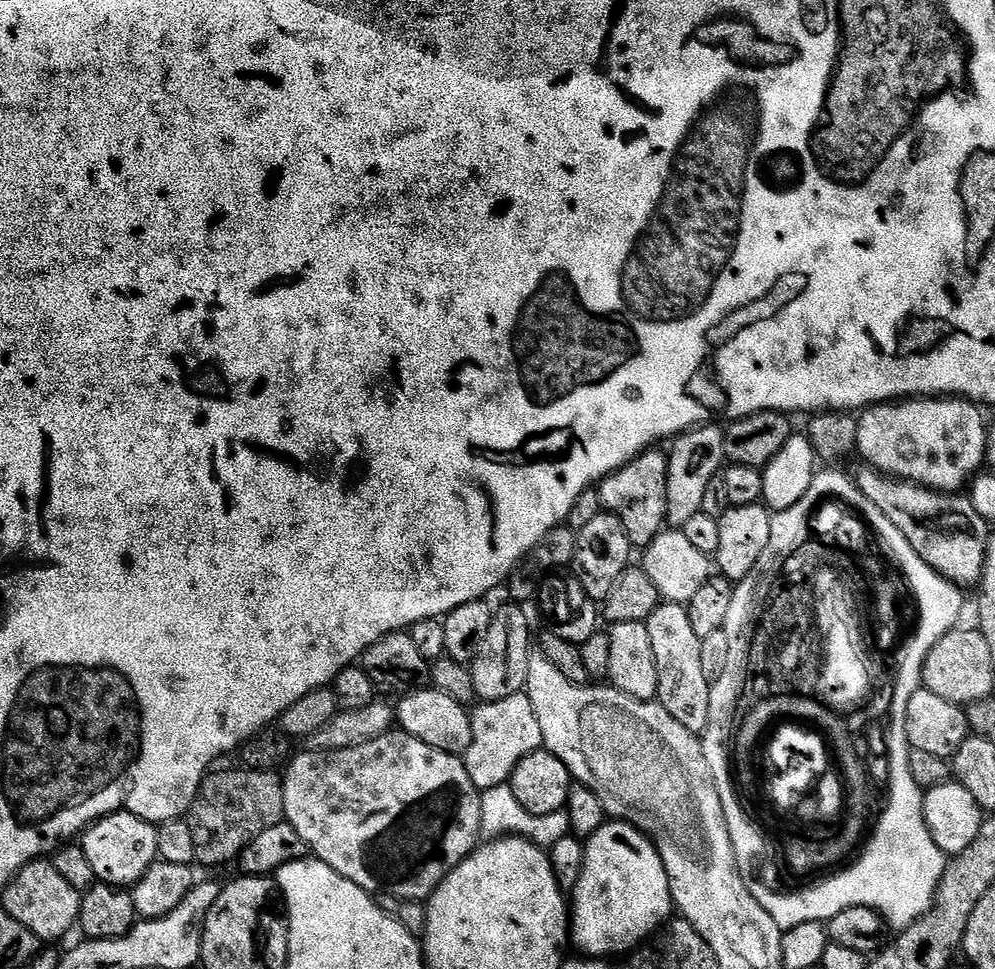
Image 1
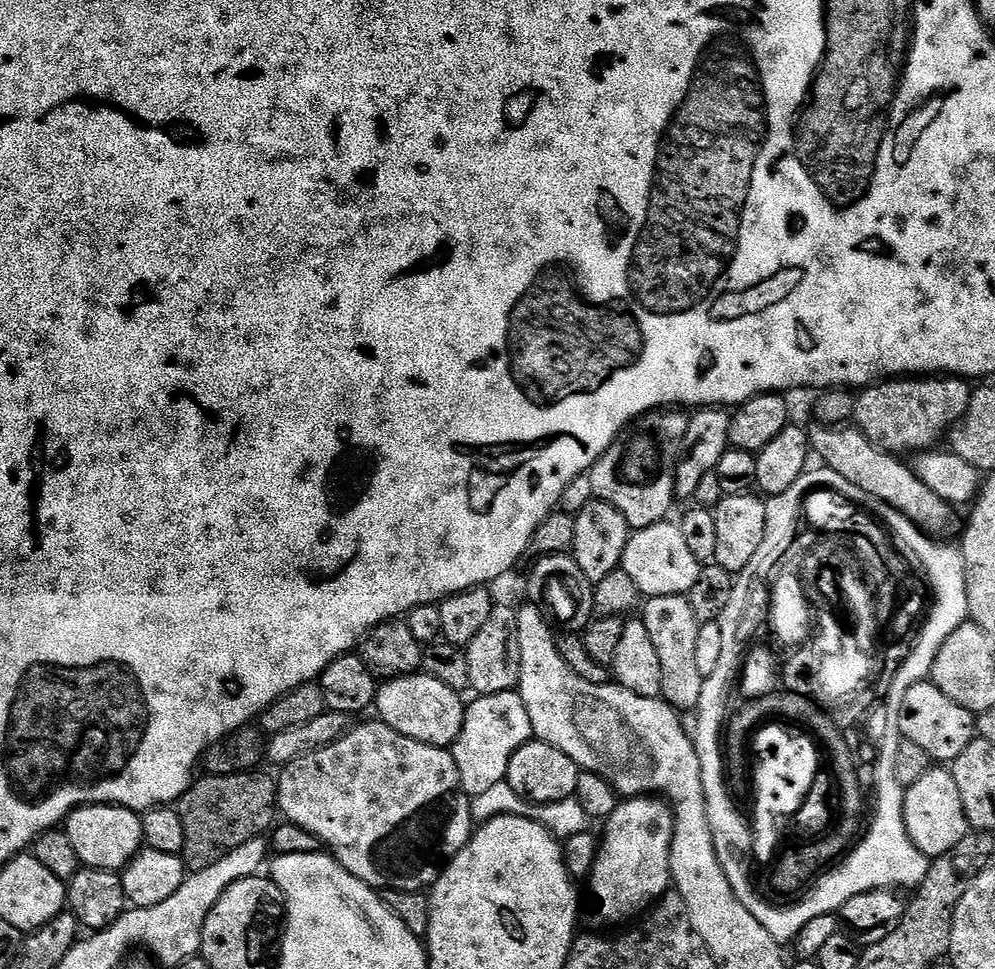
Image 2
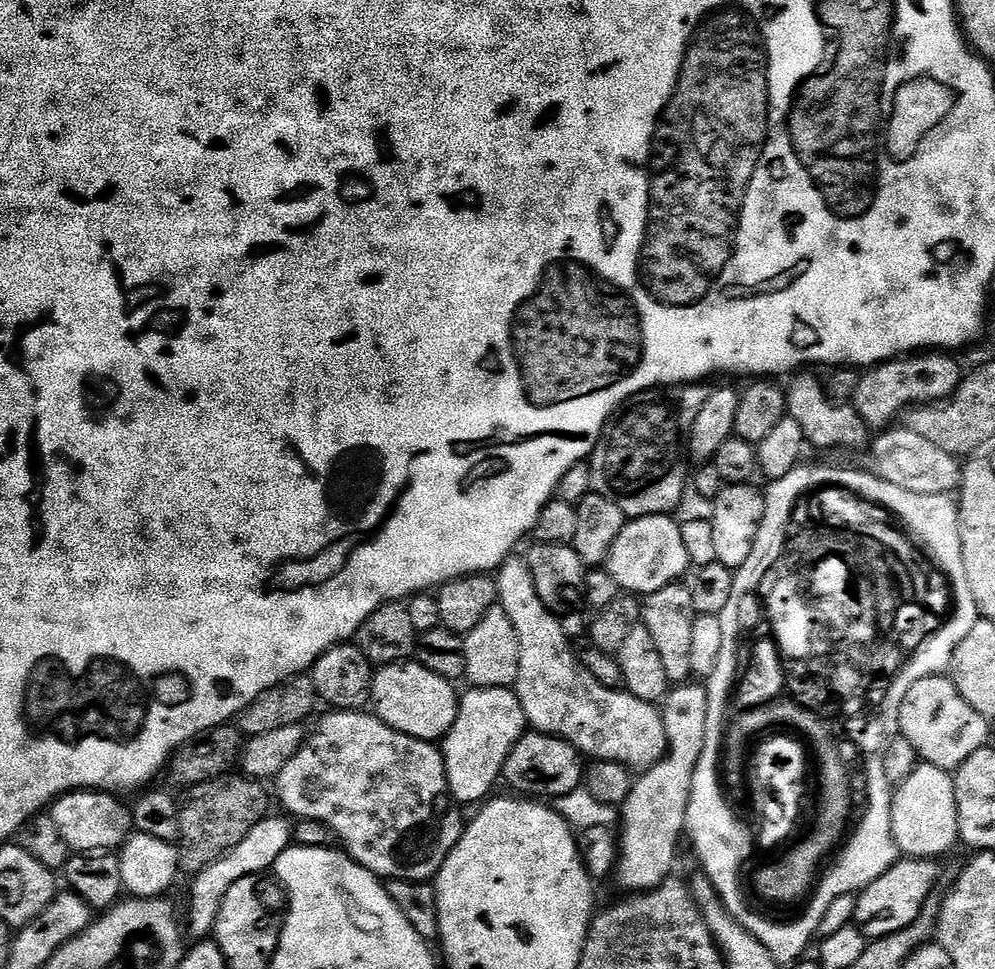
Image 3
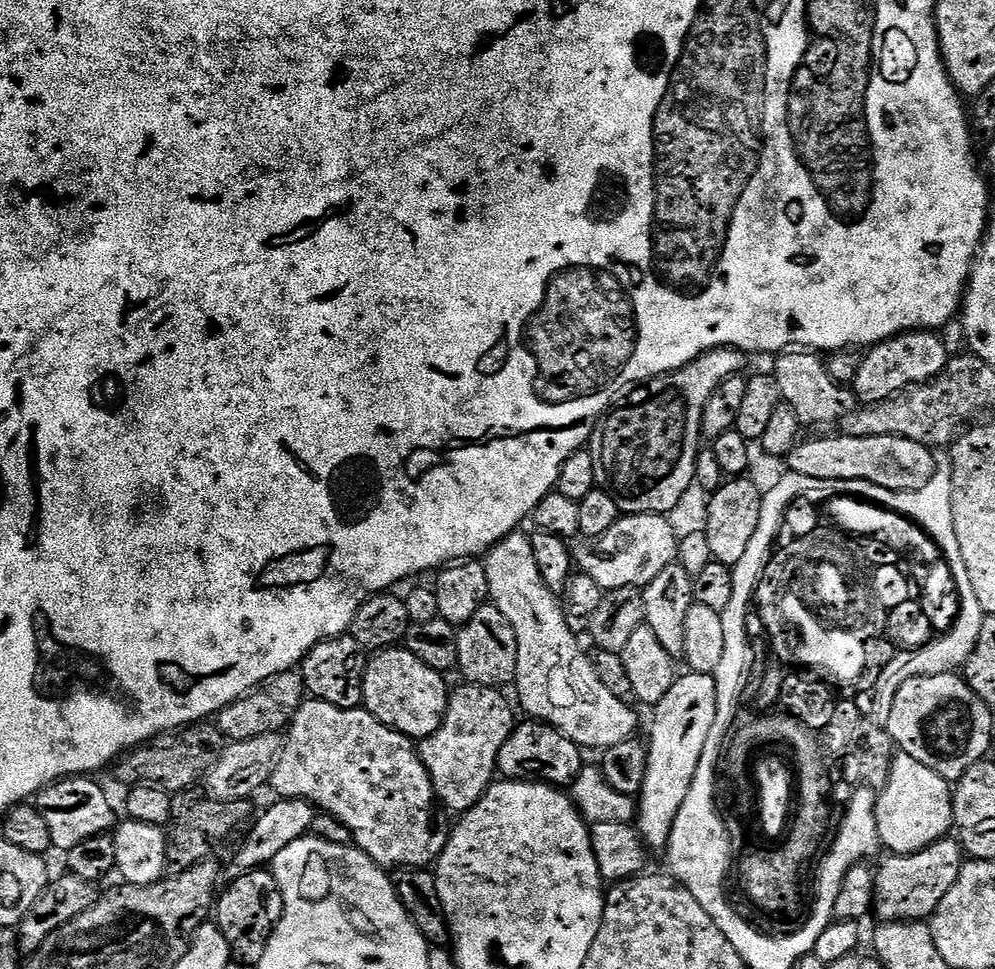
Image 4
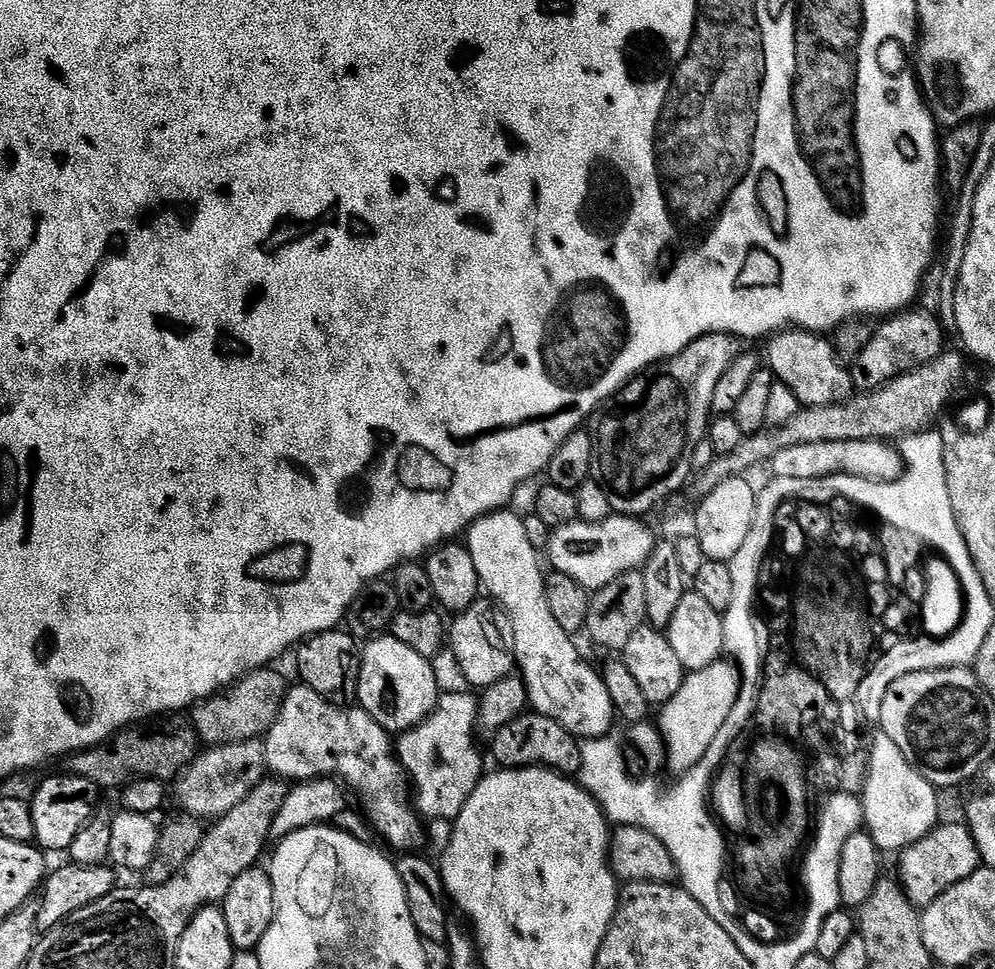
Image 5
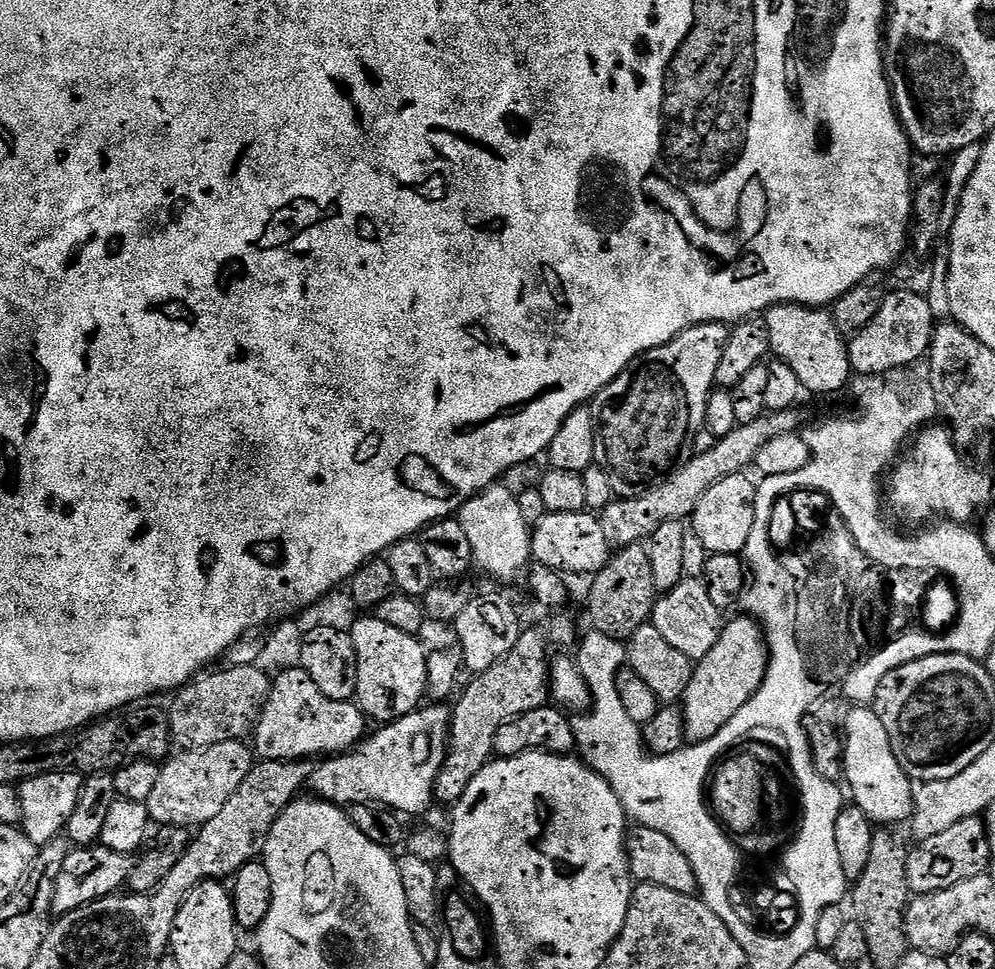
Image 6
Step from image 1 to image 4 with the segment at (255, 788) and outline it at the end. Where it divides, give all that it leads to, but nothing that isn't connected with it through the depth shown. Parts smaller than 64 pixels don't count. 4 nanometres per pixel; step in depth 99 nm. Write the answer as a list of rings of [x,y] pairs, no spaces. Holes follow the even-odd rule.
[[[195,791],[175,793],[172,798],[172,820],[166,825],[168,834],[168,867],[173,873],[190,870],[213,855],[212,851],[227,836],[236,832],[239,824],[247,825],[253,819],[251,799],[213,800],[207,794],[195,796]]]

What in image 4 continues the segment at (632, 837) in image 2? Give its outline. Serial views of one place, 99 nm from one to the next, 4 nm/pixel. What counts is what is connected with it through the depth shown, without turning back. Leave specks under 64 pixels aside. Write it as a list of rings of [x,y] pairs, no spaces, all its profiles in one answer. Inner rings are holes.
[[[691,670],[677,675],[674,686],[652,709],[652,737],[647,737],[648,769],[646,782],[638,797],[638,827],[640,836],[649,849],[667,849],[668,839],[674,830],[674,822],[678,818],[678,810],[682,810],[682,802],[686,802],[686,794],[690,794],[690,786],[694,782],[694,774],[698,770],[698,762],[702,762],[702,750],[706,750],[706,738],[710,738],[710,730],[714,730],[714,718],[718,714],[718,690],[715,675],[707,676]]]

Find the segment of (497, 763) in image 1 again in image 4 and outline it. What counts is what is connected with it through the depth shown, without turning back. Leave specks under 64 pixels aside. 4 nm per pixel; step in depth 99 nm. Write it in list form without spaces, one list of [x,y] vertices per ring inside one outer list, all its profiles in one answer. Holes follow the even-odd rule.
[[[467,682],[461,685],[457,692],[455,689],[448,697],[448,709],[442,726],[418,744],[437,801],[449,813],[455,814],[469,812],[492,787],[497,775],[498,750],[502,750],[514,727],[512,708],[501,689],[484,688],[480,684]]]

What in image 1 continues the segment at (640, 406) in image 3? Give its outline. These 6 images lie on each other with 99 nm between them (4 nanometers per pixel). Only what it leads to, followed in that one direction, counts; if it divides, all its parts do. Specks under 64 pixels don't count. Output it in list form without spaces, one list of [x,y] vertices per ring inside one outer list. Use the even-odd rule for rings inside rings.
[[[645,450],[635,456],[626,466],[604,477],[598,485],[600,506],[603,511],[612,513],[621,522],[630,538],[633,549],[647,548],[654,538],[665,531],[666,478],[668,477],[668,452]]]

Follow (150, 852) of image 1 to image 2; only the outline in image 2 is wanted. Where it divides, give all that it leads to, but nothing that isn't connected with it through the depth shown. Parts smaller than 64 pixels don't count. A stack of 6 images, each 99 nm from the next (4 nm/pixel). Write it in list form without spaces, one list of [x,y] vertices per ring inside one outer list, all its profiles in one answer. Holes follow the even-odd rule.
[[[85,804],[76,808],[62,825],[74,853],[85,868],[120,872],[145,847],[141,813],[118,804]]]

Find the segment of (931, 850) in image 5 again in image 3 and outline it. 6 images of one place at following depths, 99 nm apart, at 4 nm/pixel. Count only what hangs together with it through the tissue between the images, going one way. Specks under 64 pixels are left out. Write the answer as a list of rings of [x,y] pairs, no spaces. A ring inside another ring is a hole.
[[[900,858],[892,865],[882,878],[874,878],[856,896],[854,923],[860,933],[869,940],[881,940],[890,934],[898,934],[898,930],[906,930],[920,917],[932,891],[936,888],[936,879],[940,876],[940,868],[935,859],[918,860],[915,858]]]

